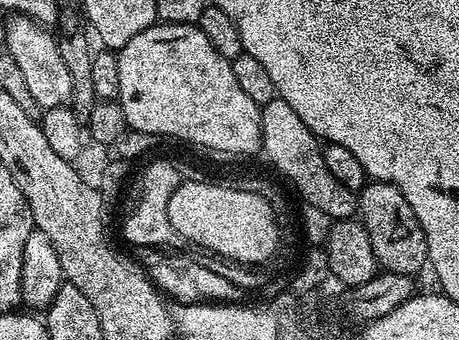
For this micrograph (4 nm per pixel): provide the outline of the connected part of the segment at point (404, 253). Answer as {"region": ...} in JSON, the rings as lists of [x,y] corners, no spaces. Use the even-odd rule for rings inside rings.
{"region":[[[381,180],[365,183],[356,197],[356,212],[360,224],[366,226],[366,234],[370,234],[370,246],[374,246],[374,258],[380,263],[383,271],[415,277],[416,272],[426,268],[428,264],[426,234],[418,218],[414,218],[410,202],[402,198],[402,190]]]}

